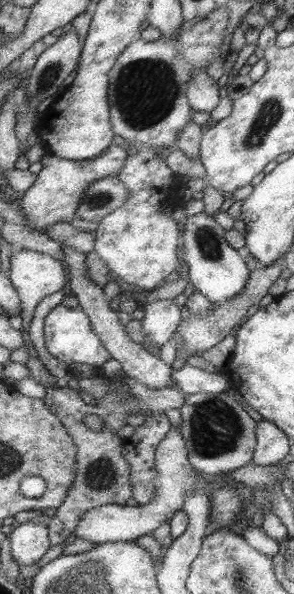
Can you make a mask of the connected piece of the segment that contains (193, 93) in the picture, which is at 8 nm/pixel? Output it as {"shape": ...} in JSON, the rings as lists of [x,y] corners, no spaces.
{"shape":[[[204,68],[195,70],[187,82],[189,105],[198,112],[212,112],[220,104],[221,86],[222,83],[210,78]]]}

